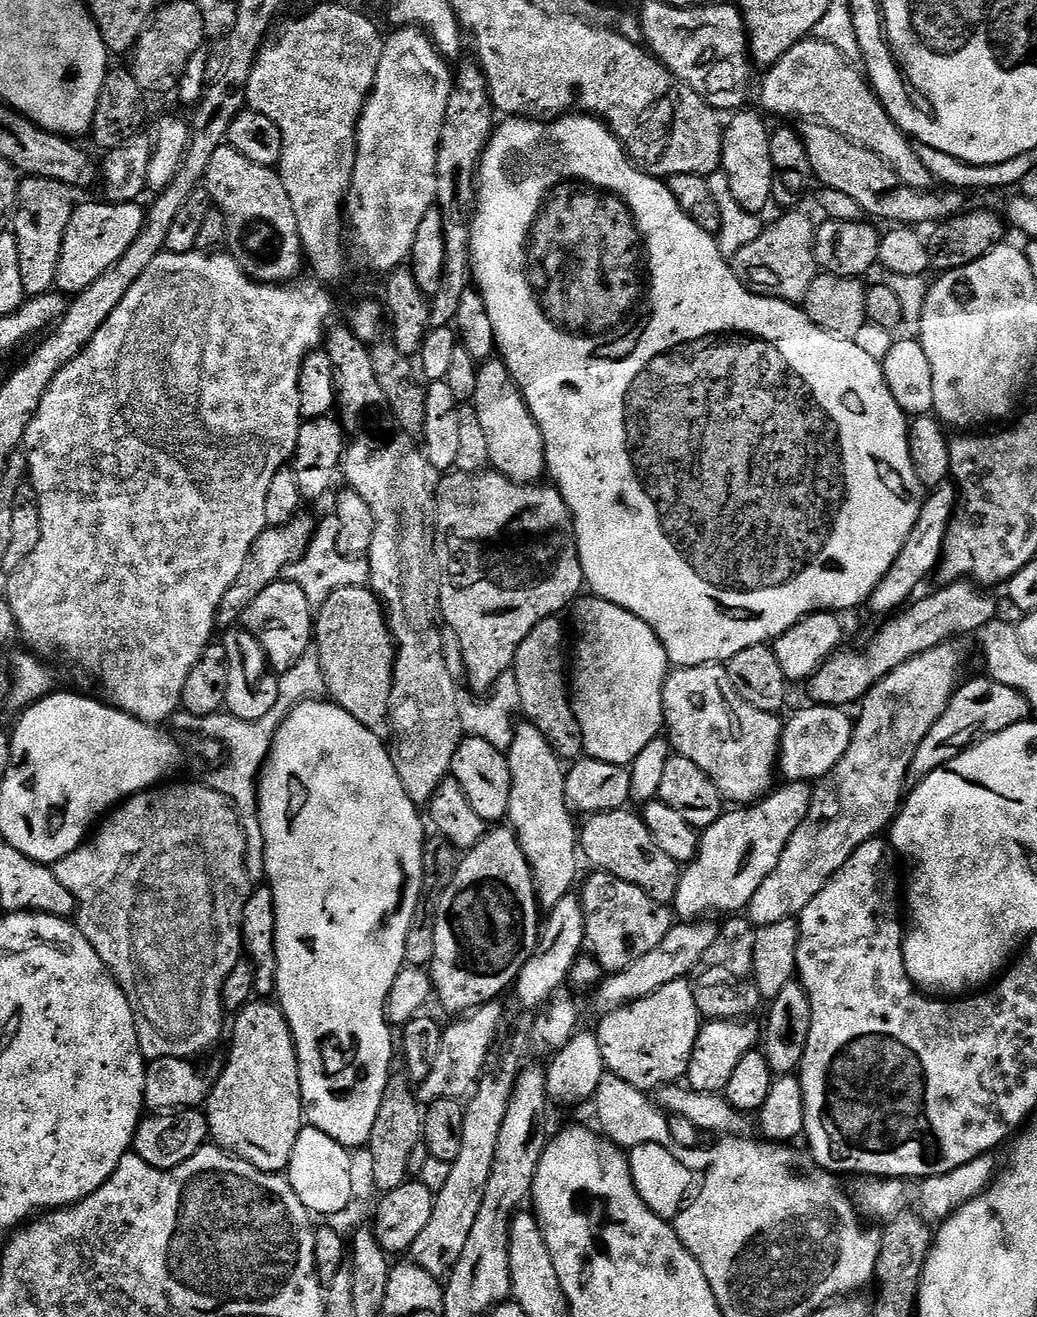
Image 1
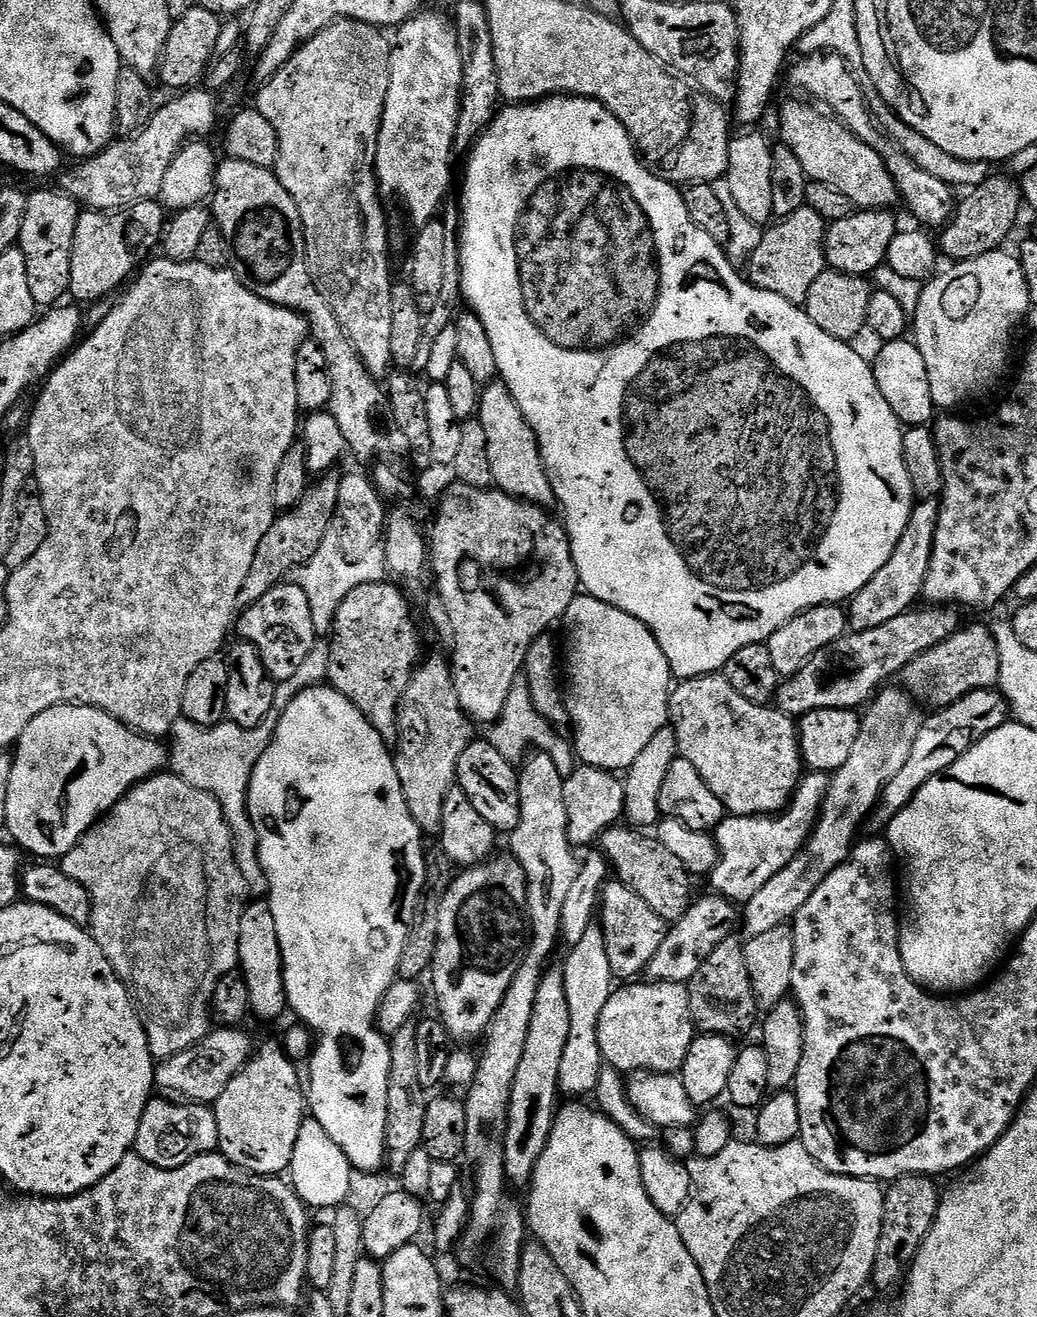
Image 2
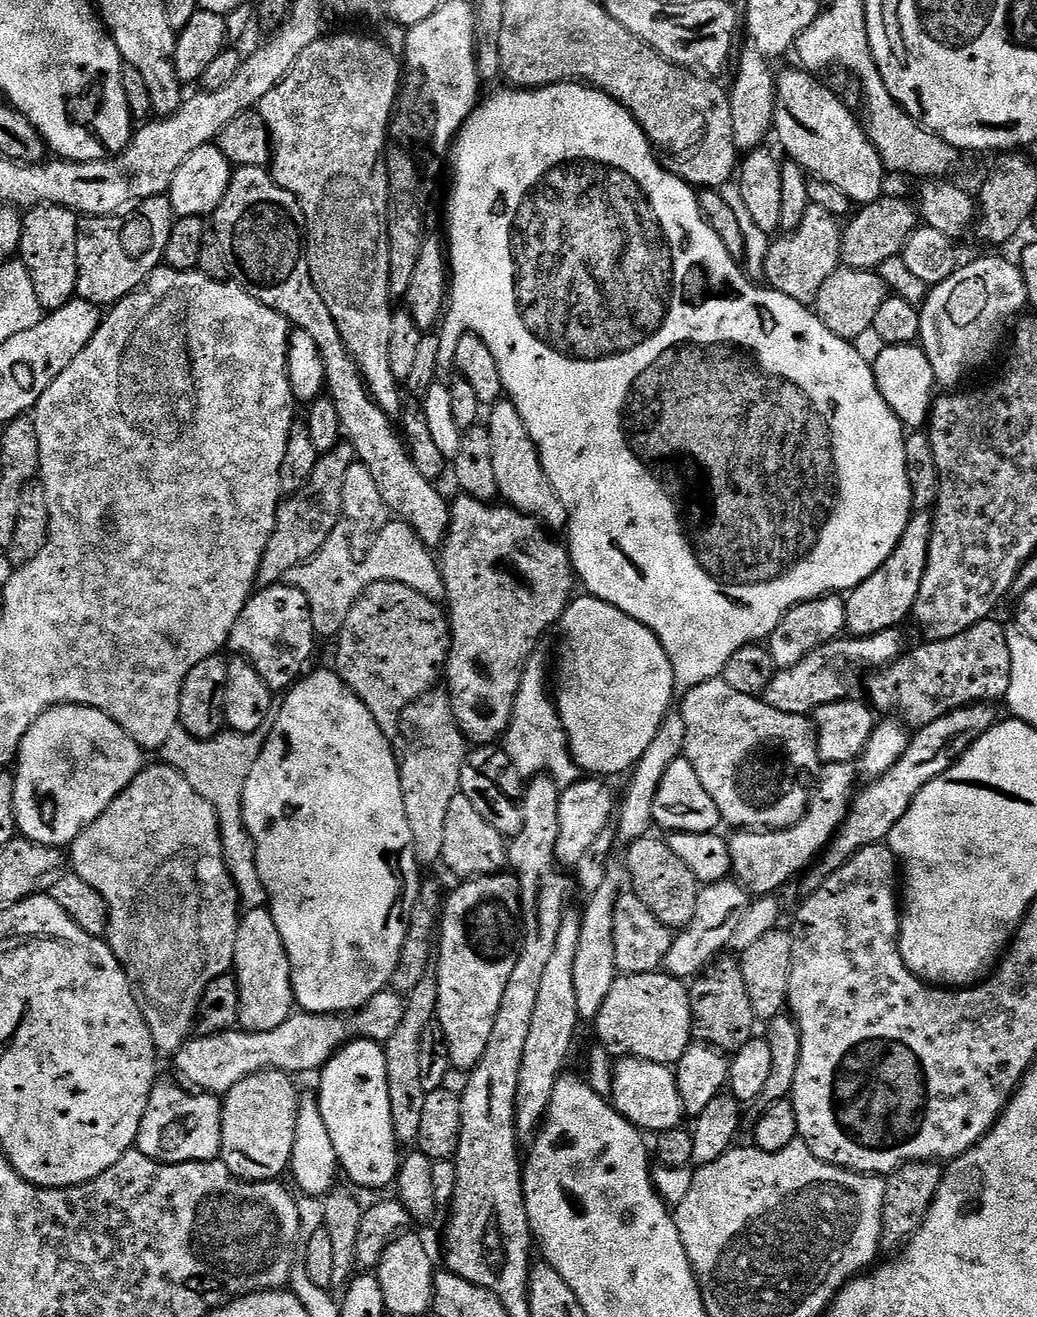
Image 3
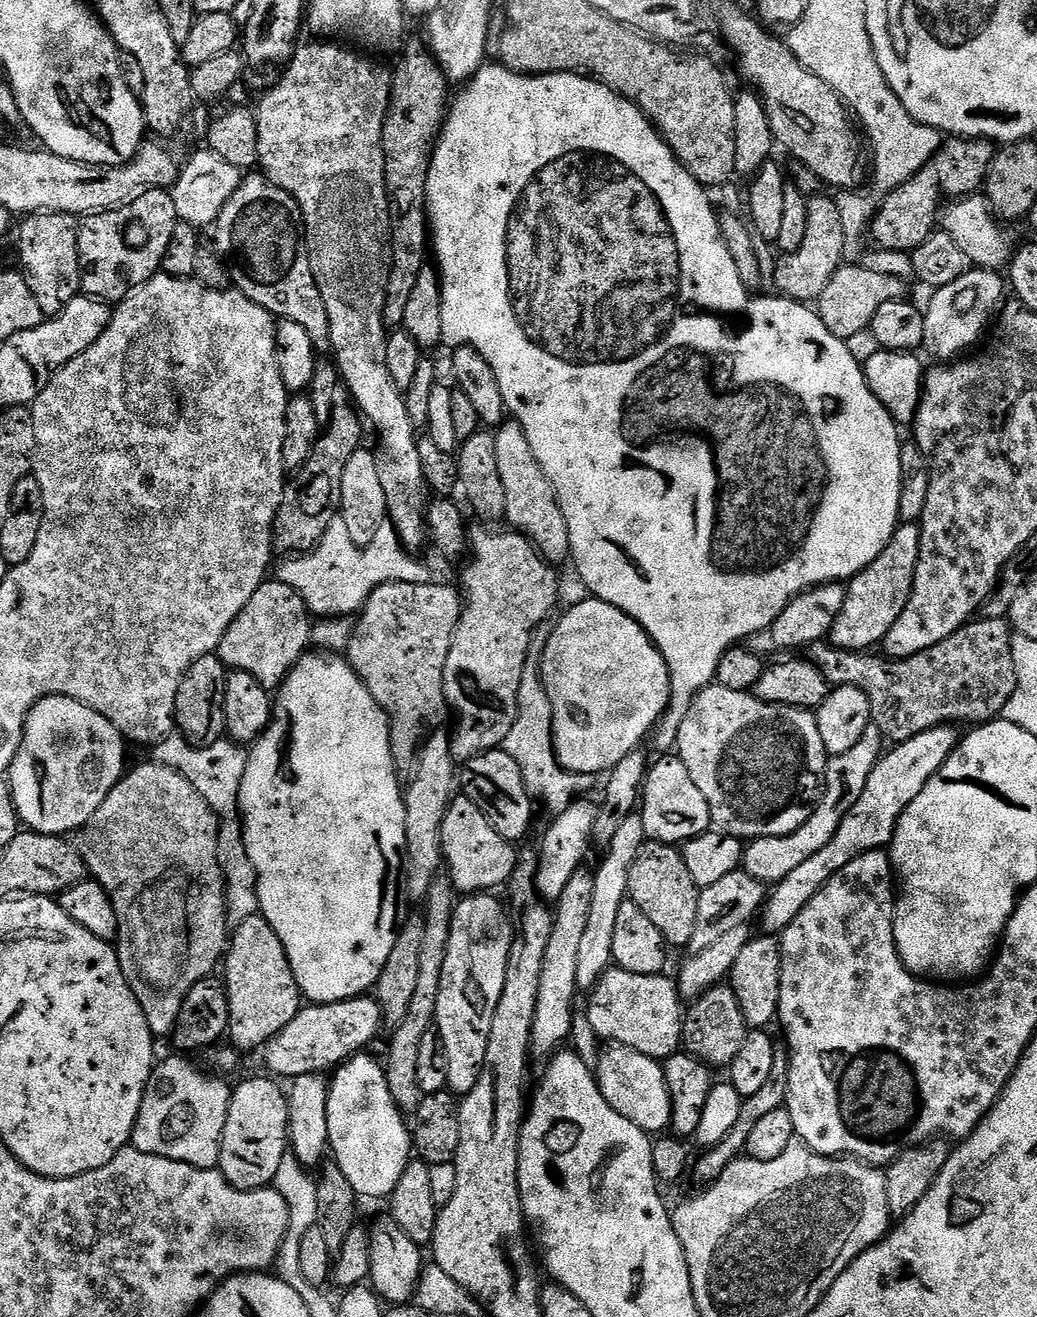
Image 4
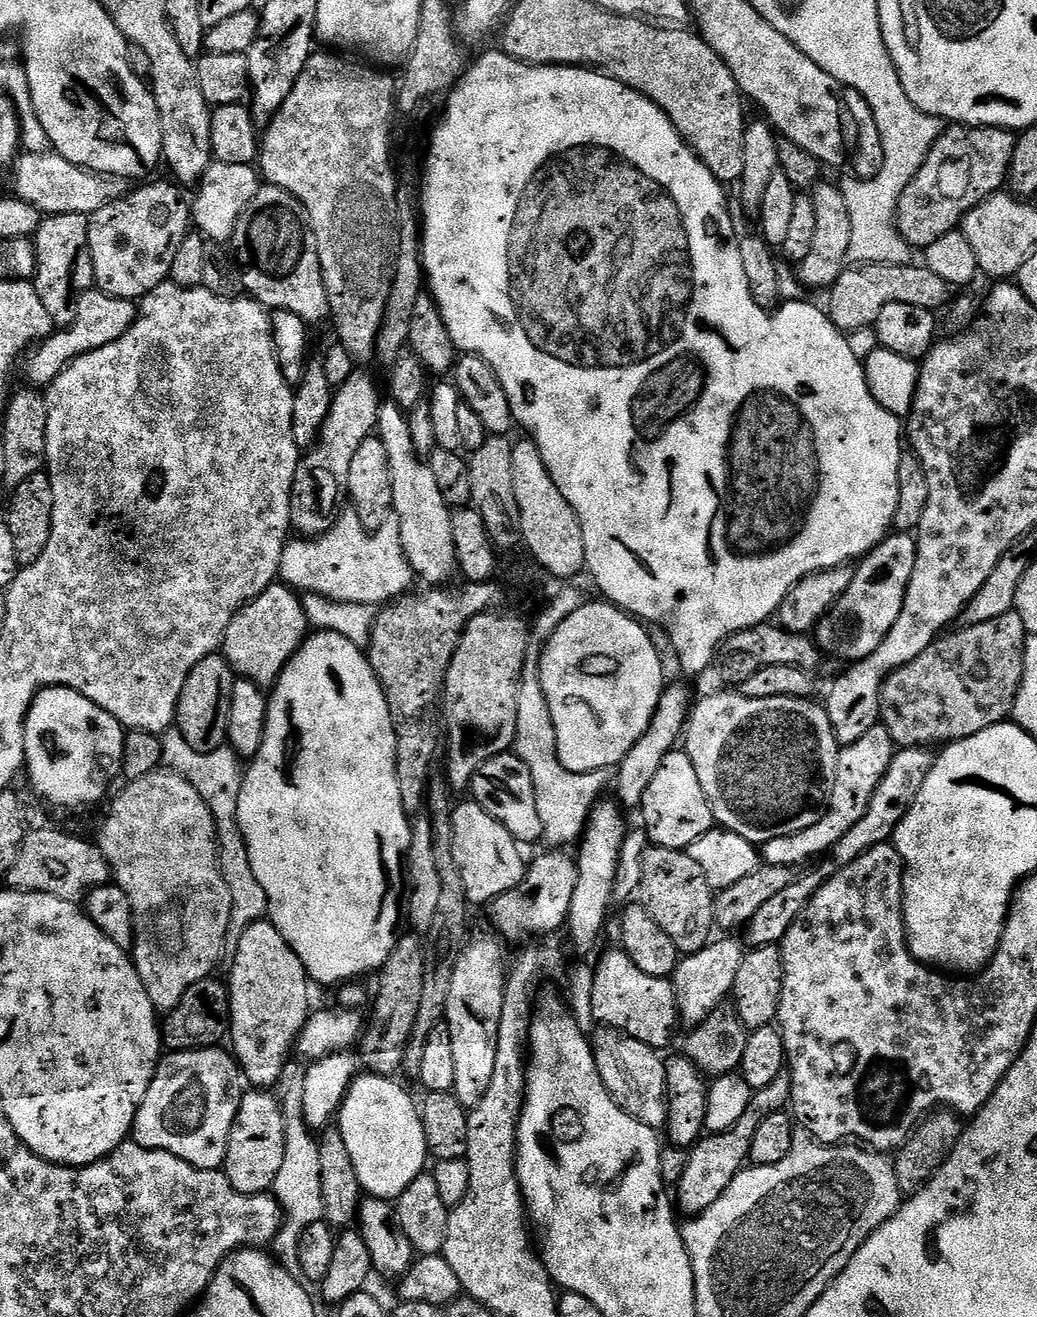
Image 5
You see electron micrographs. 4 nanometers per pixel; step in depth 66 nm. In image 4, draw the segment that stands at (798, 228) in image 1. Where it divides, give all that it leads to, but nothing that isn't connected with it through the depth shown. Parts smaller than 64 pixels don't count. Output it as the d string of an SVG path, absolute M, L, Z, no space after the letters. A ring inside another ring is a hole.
M828 194L811 197L808 200L808 221L806 222L806 238L802 238L802 246L796 252L781 255L780 265L776 268L776 284L787 299L801 302L819 301L822 290L834 278L834 274L845 263L844 227L839 203L831 200Z

